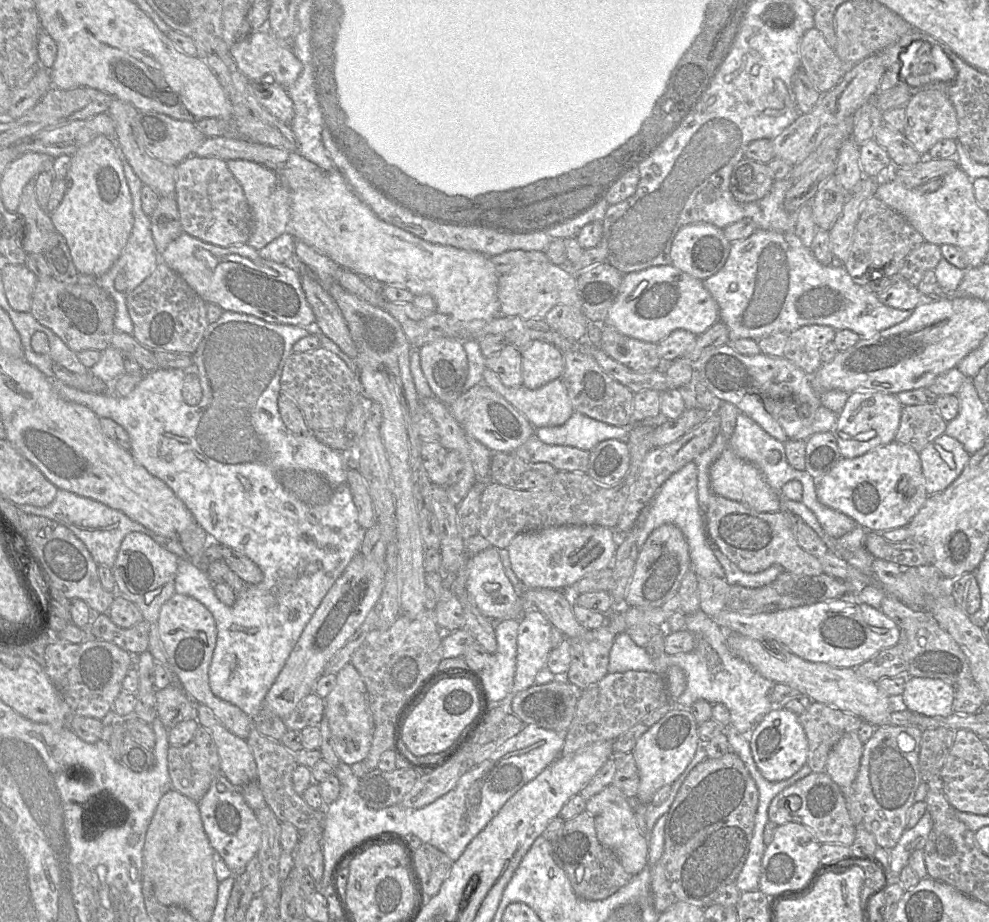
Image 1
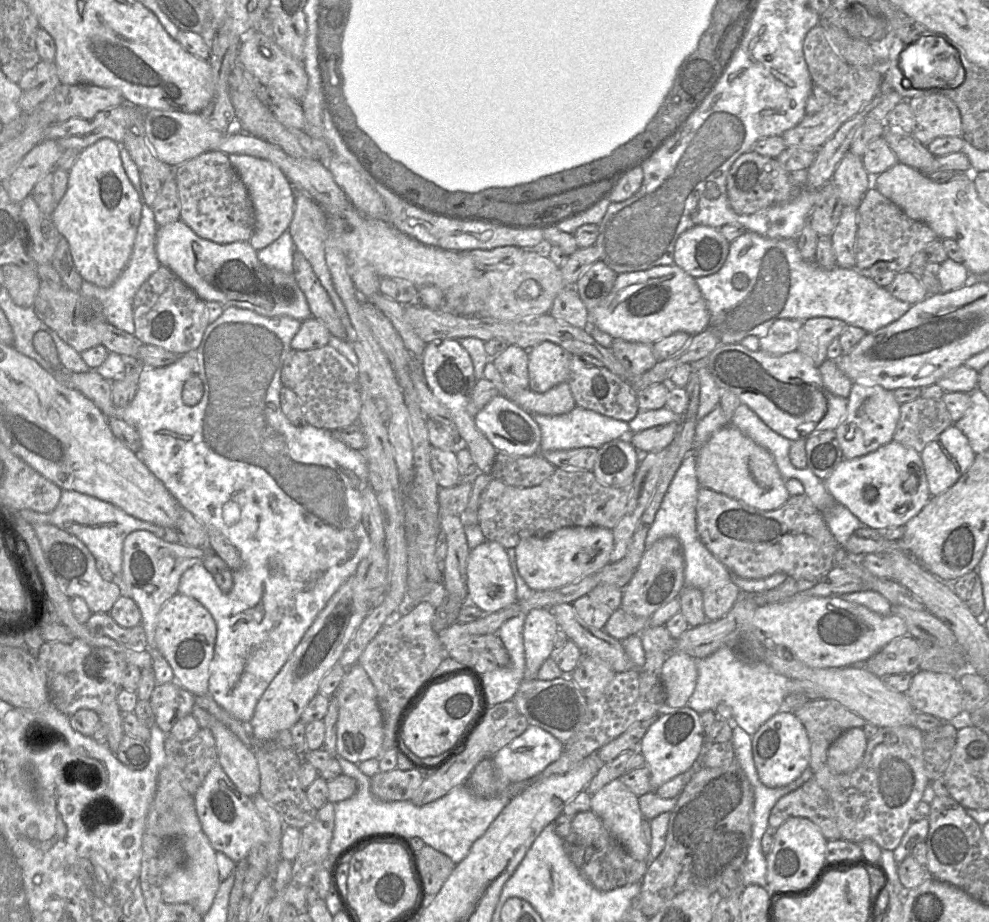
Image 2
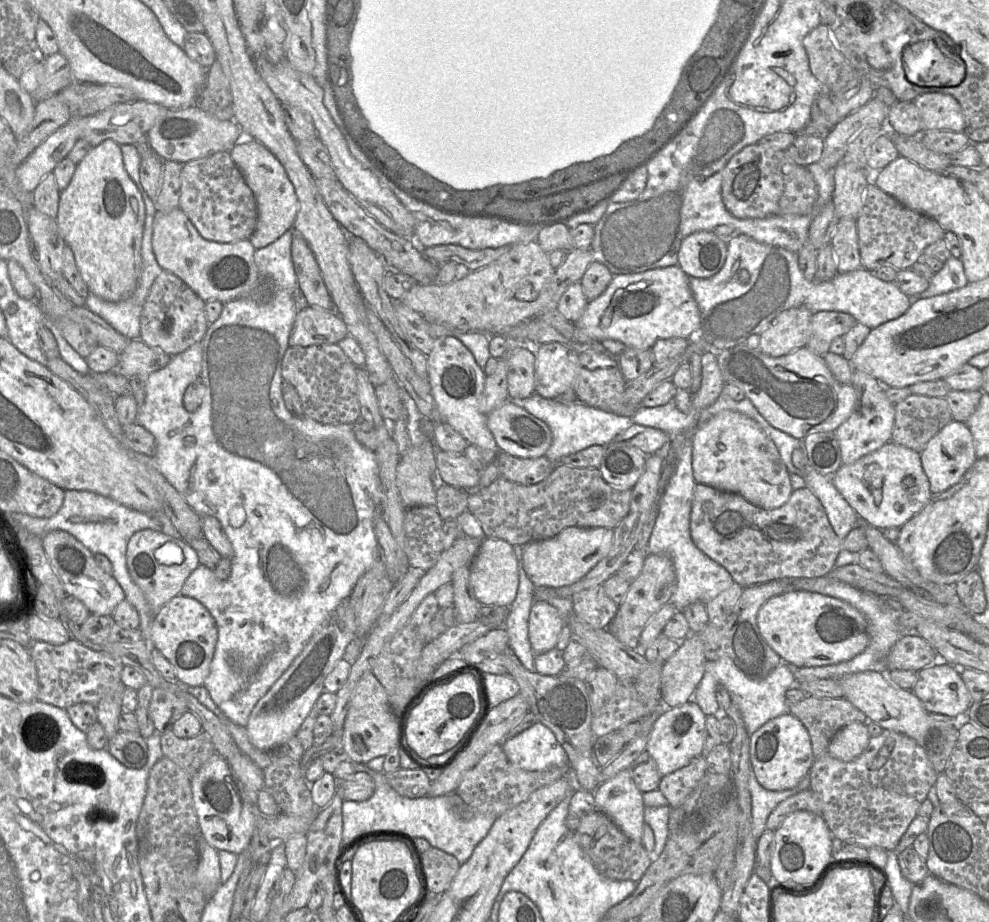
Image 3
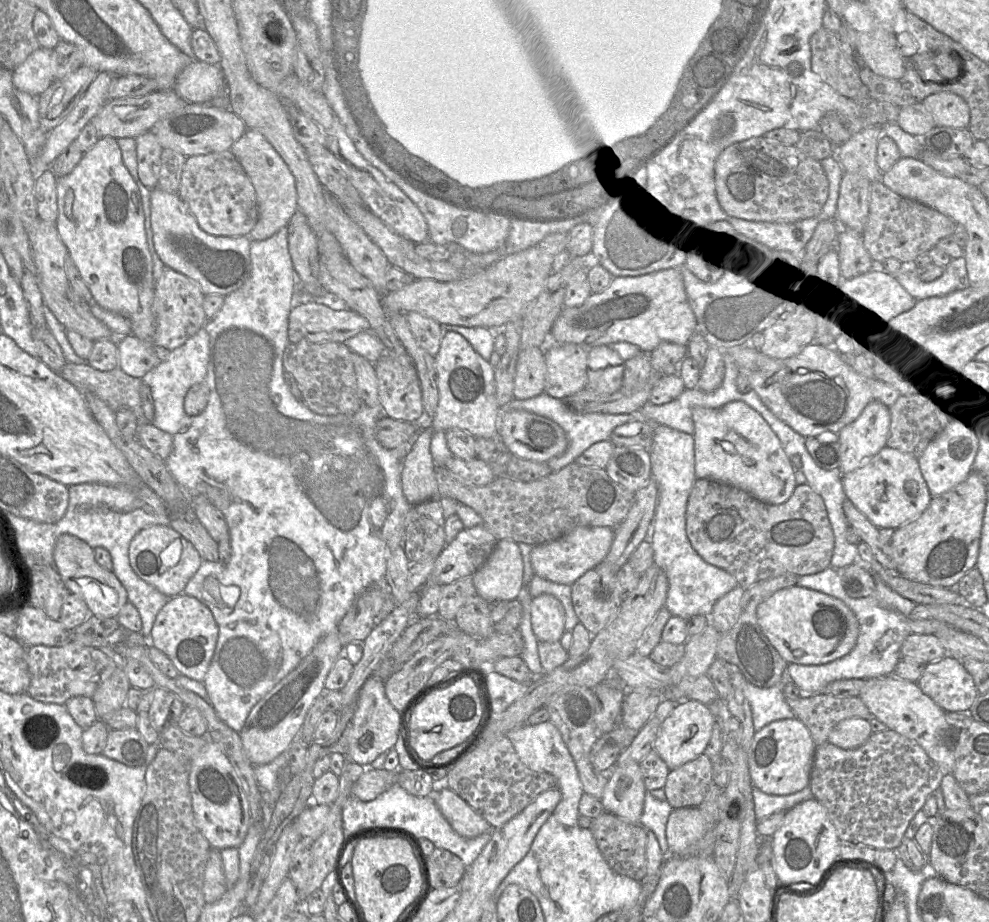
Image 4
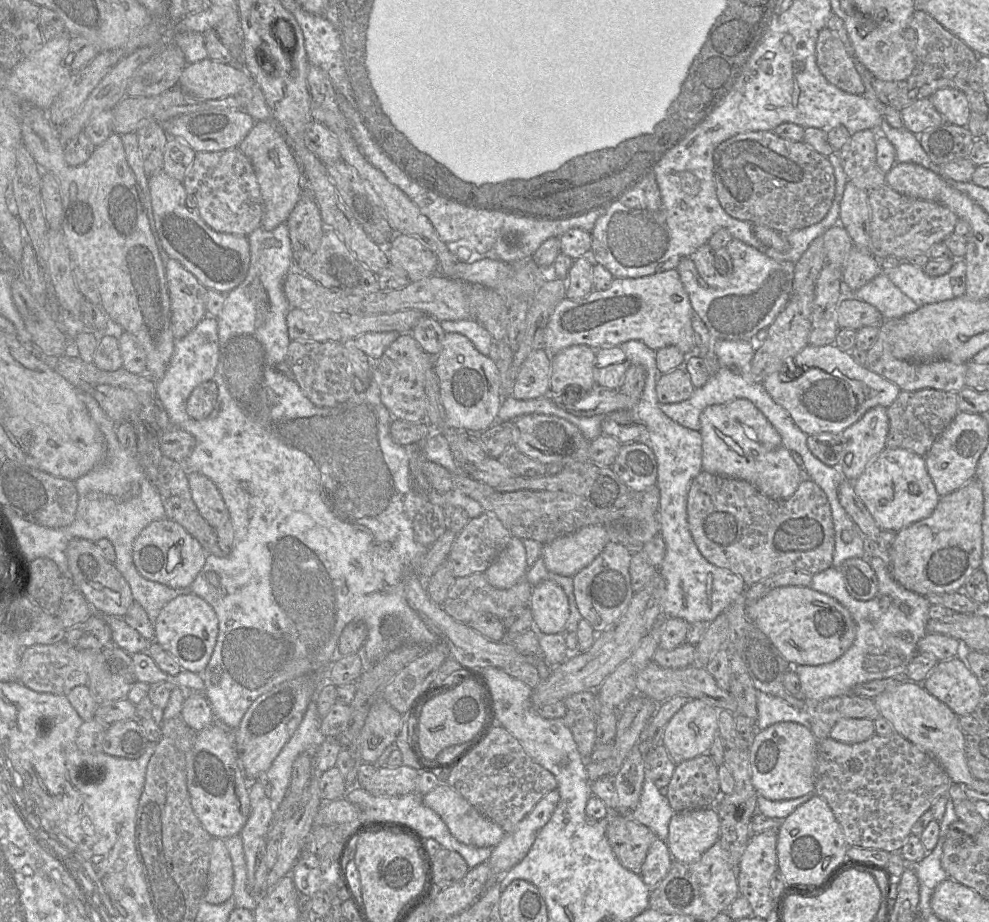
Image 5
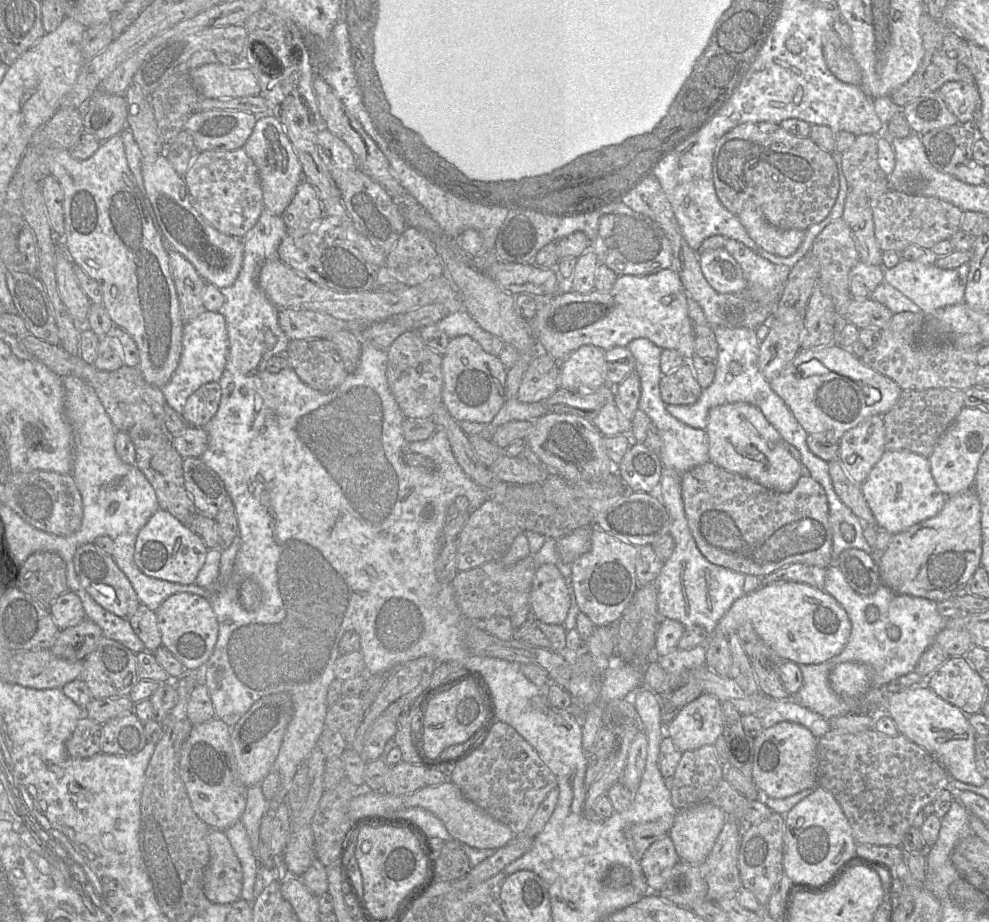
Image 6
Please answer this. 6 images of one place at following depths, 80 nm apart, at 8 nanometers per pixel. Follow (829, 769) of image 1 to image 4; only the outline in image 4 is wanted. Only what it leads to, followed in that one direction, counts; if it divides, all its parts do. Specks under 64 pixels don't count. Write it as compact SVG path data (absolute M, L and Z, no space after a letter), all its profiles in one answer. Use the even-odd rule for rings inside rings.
M848 718L840 721L830 732L828 742L851 750L862 746L872 734L868 720L862 718Z

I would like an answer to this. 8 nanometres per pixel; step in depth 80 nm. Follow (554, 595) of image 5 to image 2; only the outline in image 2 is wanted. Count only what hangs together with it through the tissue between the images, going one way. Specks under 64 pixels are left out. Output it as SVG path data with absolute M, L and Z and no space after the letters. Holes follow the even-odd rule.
M535 608L526 614L523 629L524 679L537 678L542 664L553 655L558 629L556 618L549 608Z

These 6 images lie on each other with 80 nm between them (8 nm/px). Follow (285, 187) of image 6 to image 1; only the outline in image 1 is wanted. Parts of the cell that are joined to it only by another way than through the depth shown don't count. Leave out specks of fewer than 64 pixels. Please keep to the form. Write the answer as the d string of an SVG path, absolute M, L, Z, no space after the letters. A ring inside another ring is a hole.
M249 160L226 161L229 170L240 184L252 215L252 231L247 244L259 251L270 242L288 232L291 217L289 191L281 178L271 169Z

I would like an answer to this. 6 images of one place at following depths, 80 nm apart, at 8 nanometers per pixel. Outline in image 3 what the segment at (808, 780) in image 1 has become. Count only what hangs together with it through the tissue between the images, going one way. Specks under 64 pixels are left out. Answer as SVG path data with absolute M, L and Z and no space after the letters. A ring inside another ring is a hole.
M807 789L780 802L768 816L766 830L775 831L789 814L799 810L821 816L819 796L811 789Z

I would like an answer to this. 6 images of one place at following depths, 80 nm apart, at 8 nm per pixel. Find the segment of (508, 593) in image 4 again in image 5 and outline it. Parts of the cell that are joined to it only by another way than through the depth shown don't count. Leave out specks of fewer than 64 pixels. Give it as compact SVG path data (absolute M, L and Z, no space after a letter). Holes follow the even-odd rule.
M512 537L497 559L484 571L490 585L507 589L517 584L527 572L523 540Z

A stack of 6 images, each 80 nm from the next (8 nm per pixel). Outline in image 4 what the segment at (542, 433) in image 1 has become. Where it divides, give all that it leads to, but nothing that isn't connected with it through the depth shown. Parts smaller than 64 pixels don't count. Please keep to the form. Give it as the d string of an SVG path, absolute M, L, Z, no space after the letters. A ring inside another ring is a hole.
M545 392L535 397L519 400L513 398L507 405L508 409L526 410L528 412L549 418L556 422L567 434L568 447L565 452L559 456L553 457L547 461L552 472L559 471L563 467L575 461L592 444L604 440L610 440L613 430L622 424L632 421L646 421L644 417L638 414L638 411L629 414L605 414L605 413L586 413L578 414L570 409L563 400L554 398Z

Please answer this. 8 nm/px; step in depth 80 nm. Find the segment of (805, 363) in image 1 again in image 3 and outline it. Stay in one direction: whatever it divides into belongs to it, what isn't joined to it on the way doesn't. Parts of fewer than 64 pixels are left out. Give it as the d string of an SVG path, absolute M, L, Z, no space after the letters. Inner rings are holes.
M820 311L813 313L806 346L815 354L824 356L831 342L847 333L857 320L849 313Z

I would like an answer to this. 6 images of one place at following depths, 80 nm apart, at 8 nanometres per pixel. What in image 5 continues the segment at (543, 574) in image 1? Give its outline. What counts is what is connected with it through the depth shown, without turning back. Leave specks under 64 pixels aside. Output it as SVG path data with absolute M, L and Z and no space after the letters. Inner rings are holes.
M589 525L544 544L541 557L548 571L573 577L588 566L610 540L602 525Z

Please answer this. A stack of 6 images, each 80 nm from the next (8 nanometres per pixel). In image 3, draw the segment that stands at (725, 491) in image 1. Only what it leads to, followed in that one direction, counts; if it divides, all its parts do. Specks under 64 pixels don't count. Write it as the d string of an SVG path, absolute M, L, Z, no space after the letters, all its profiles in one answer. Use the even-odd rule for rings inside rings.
M723 410L696 425L692 434L692 469L696 483L738 494L750 503L776 509L790 498L790 472L780 453L760 425L749 416Z

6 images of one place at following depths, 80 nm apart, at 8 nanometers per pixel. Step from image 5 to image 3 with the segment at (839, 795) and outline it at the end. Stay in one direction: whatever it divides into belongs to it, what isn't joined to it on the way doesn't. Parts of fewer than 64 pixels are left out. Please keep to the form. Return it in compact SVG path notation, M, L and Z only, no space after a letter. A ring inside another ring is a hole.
M883 729L880 735L870 737L867 748L850 762L832 757L828 752L814 759L810 768L810 788L819 796L822 818L832 837L848 844L867 849L880 847L894 851L918 809L927 798L931 787L935 787L938 773L928 759L926 749L905 734Z

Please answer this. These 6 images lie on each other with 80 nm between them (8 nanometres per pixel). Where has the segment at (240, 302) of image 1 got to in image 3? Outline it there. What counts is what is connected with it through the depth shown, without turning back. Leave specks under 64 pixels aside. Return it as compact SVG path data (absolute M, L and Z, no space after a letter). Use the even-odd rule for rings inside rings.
M180 207L169 212L156 211L152 248L161 268L178 276L205 302L218 300L225 304L237 298L248 297L259 280L254 262L256 249L250 240L232 243L207 240L199 234Z

